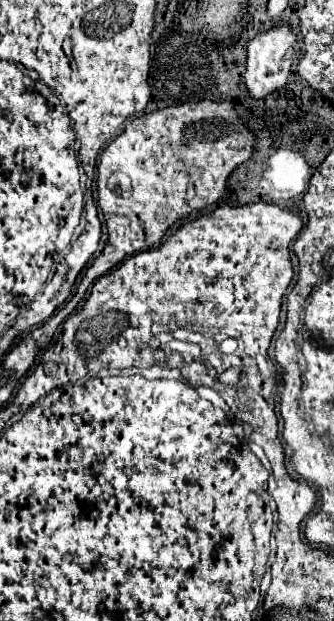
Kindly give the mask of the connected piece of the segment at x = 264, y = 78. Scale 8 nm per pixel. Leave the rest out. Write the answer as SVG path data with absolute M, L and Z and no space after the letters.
M279 24L277 28L271 28L269 32L261 32L259 36L255 36L247 48L247 70L243 74L249 94L259 100L259 98L265 98L267 94L275 92L277 88L285 86L291 66L297 60L297 56L299 56L297 38L295 38L293 30L287 28L287 24Z

